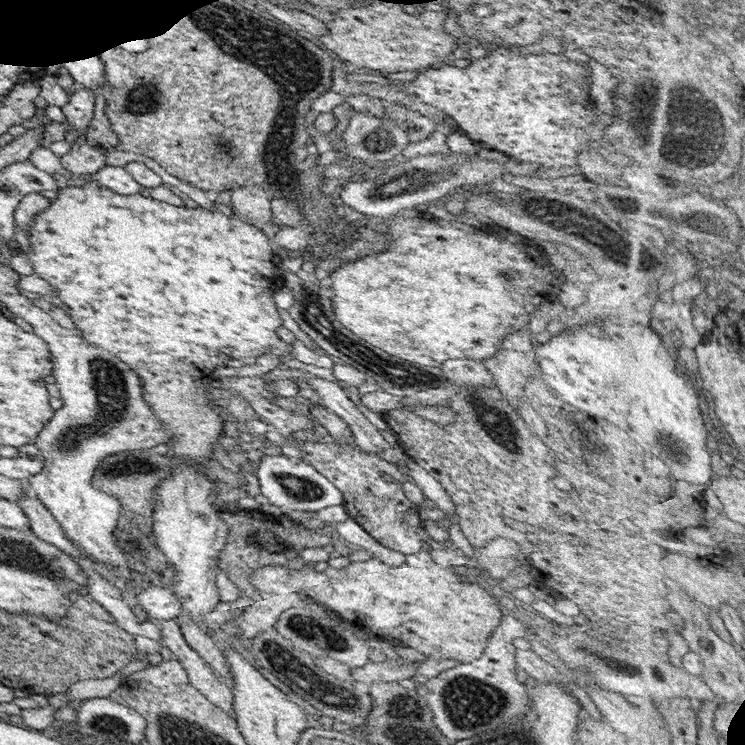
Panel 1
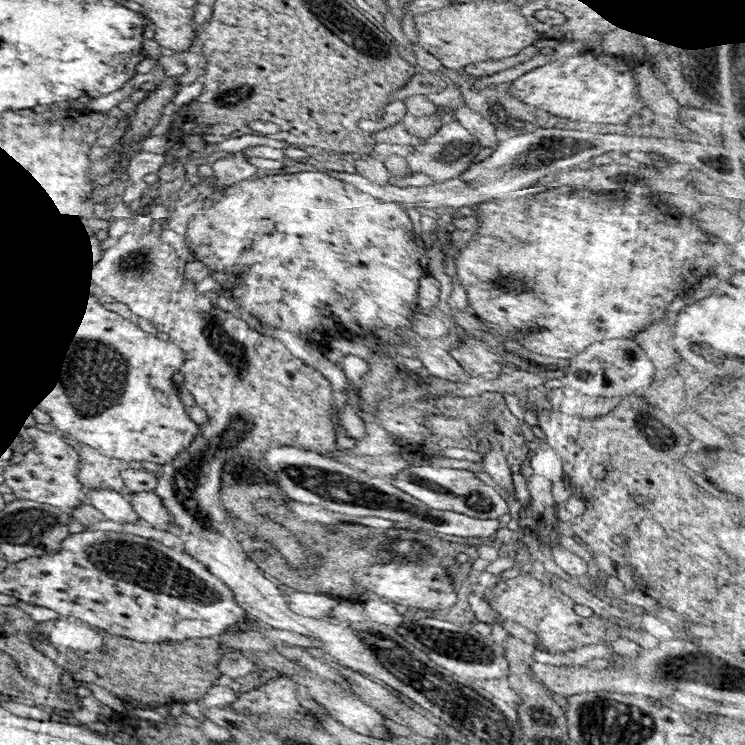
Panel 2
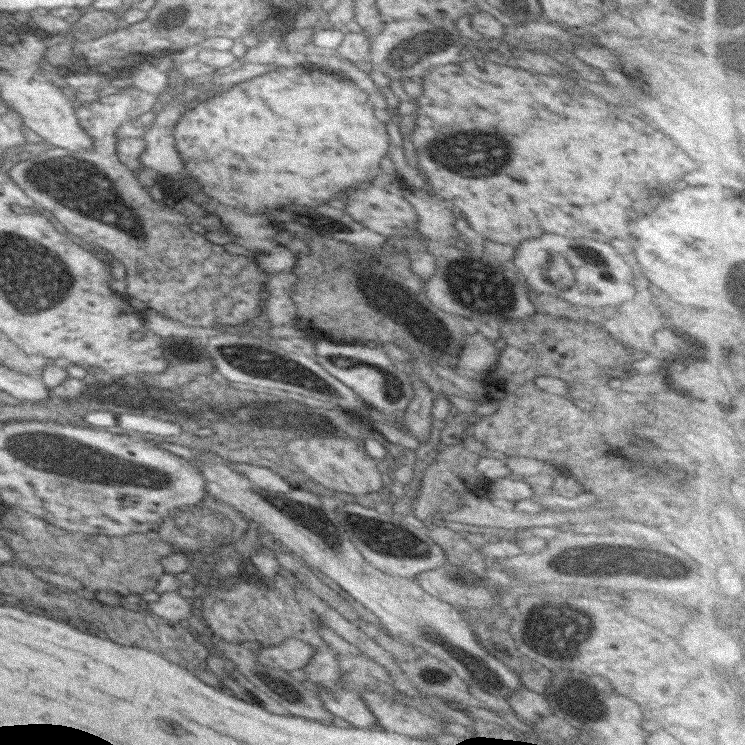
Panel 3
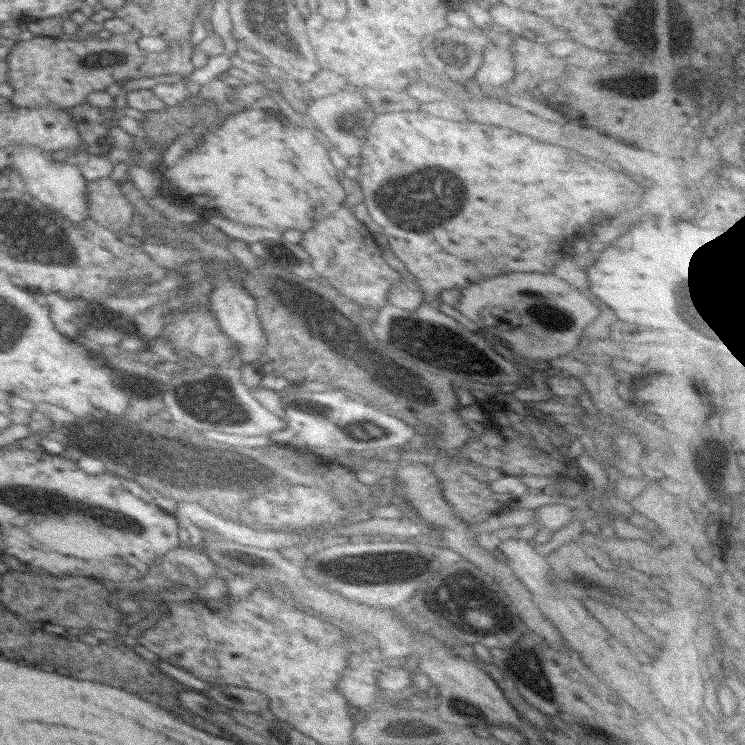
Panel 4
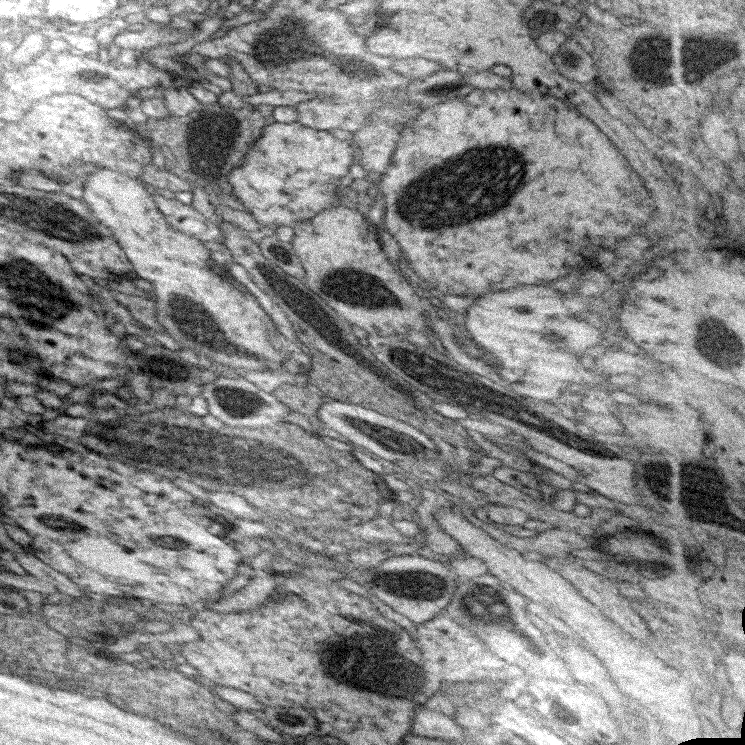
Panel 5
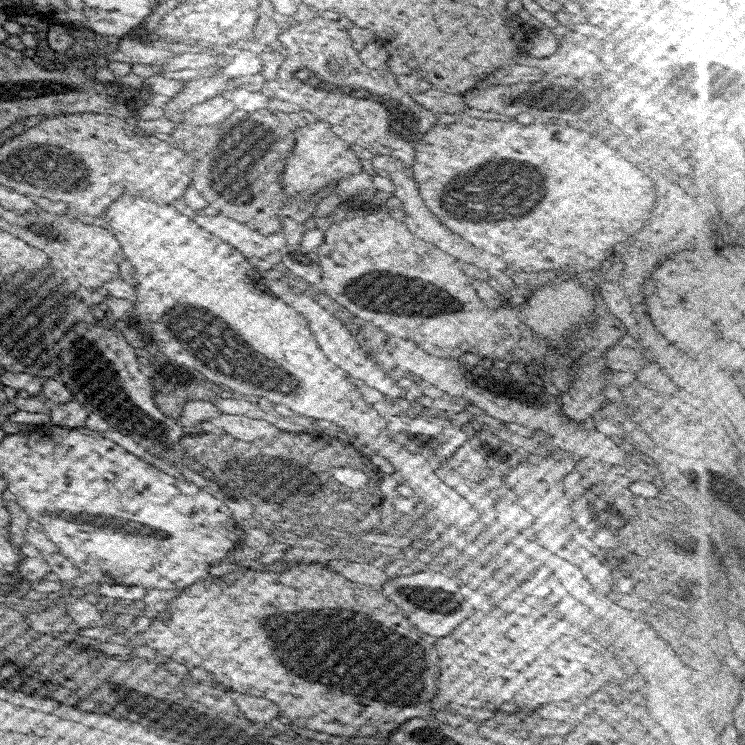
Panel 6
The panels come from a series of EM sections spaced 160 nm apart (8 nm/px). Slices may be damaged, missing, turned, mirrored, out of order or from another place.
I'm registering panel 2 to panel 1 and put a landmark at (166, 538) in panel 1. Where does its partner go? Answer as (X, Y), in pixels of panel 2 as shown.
(285, 553)

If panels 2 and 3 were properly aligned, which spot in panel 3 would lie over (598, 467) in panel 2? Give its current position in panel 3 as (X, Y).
(540, 367)

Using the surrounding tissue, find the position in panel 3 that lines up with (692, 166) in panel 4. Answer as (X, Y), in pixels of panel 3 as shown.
(738, 135)

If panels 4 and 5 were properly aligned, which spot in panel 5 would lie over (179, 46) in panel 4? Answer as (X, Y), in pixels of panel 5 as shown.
(191, 64)

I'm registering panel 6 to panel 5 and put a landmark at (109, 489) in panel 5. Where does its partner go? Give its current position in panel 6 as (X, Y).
(104, 477)

